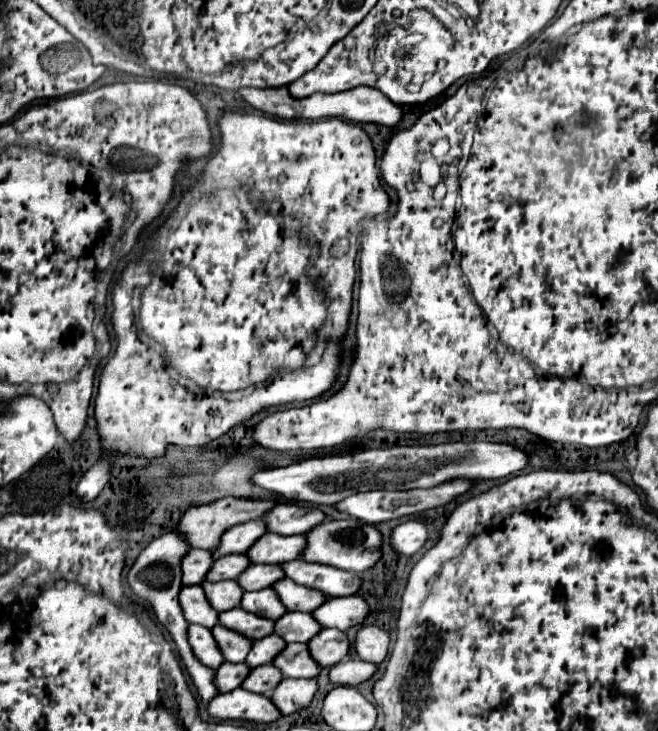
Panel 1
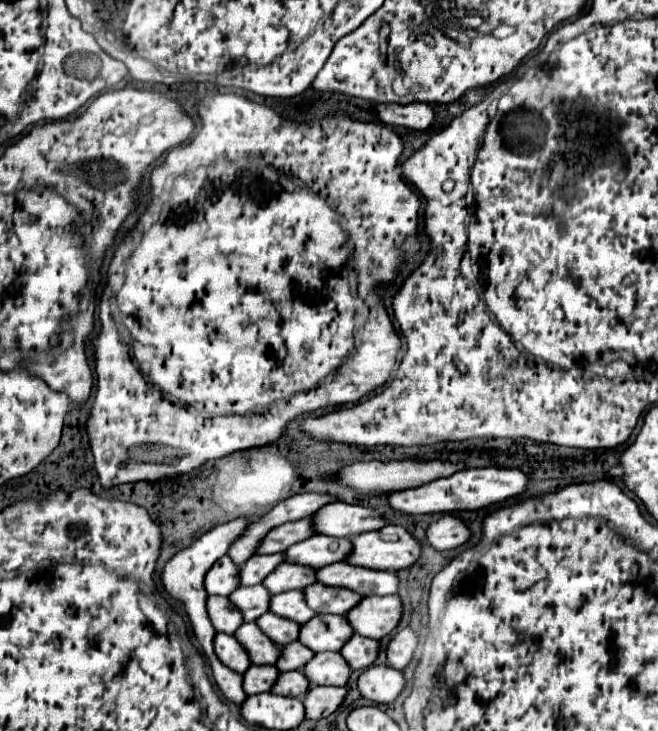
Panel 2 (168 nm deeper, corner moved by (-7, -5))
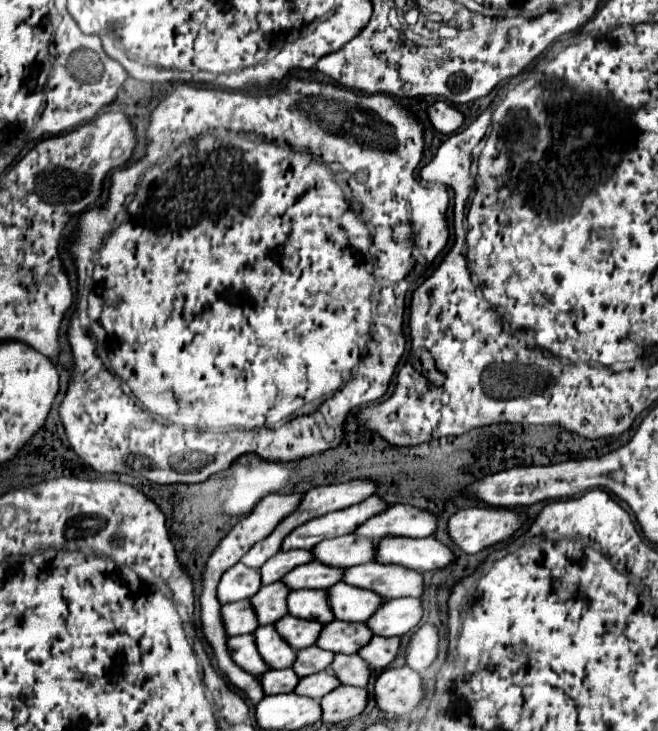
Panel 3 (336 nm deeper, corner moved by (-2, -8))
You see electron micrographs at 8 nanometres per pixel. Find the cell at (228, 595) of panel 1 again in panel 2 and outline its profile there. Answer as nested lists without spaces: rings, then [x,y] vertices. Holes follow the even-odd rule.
[[[262,585],[238,587],[228,595],[228,599],[240,609],[244,621],[256,621],[262,613],[268,611],[270,593]]]

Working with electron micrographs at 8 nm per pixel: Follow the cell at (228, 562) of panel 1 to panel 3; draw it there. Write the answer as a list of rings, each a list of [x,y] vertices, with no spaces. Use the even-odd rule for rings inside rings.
[[[281,550],[271,560],[267,560],[263,564],[261,580],[263,580],[263,584],[273,584],[273,582],[281,580],[293,568],[297,568],[301,564],[307,564],[311,560],[313,560],[311,550]]]

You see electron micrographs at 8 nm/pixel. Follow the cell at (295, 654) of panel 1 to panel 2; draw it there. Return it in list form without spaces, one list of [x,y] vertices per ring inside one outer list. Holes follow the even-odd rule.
[[[316,653],[304,669],[300,669],[312,685],[334,685],[344,687],[350,677],[350,667],[340,653]]]

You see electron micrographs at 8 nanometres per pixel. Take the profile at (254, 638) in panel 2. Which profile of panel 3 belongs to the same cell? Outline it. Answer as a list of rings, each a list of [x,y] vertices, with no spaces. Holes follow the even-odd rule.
[[[273,624],[259,626],[255,630],[259,654],[271,668],[291,668],[295,662],[295,648],[291,648],[275,630]]]

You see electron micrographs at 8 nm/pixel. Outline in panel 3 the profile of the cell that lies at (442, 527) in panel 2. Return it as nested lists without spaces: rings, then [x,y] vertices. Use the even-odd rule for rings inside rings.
[[[465,508],[449,518],[449,534],[463,552],[477,554],[489,546],[507,542],[525,522],[527,514],[515,508]]]

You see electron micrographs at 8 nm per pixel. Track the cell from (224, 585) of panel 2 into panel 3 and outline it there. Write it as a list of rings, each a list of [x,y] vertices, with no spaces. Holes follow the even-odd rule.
[[[239,562],[221,576],[221,582],[217,588],[217,598],[221,604],[237,602],[237,600],[255,596],[255,592],[259,592],[259,588],[261,588],[259,570],[247,568],[245,564]]]

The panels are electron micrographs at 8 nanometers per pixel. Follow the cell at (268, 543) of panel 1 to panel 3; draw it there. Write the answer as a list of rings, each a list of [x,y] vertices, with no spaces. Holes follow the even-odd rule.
[[[347,534],[347,536],[323,540],[313,548],[313,554],[315,560],[321,560],[323,564],[351,568],[375,560],[375,542],[365,536]]]

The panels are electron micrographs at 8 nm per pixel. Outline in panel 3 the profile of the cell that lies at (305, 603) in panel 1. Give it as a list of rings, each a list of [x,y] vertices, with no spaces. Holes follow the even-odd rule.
[[[337,582],[327,592],[329,592],[329,602],[335,612],[335,618],[345,620],[345,622],[365,622],[385,602],[383,596],[371,590],[355,588],[343,582]]]

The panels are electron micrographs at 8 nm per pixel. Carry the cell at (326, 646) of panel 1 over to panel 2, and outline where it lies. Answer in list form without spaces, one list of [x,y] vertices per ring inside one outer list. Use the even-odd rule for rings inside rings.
[[[352,635],[352,641],[348,641],[344,649],[340,649],[340,655],[354,671],[362,671],[374,663],[378,655],[378,641],[366,639],[362,635]]]

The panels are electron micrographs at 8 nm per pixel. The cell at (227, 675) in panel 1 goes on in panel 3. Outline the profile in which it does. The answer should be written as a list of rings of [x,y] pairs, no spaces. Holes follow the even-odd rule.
[[[291,668],[287,670],[271,670],[261,676],[261,686],[267,694],[287,694],[295,690],[295,684],[299,684],[299,676]]]

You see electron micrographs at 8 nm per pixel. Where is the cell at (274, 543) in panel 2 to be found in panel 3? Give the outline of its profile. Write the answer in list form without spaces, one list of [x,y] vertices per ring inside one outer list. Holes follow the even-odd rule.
[[[371,496],[369,500],[365,500],[361,504],[355,504],[351,508],[345,508],[345,510],[339,510],[339,512],[331,512],[327,516],[309,520],[307,524],[295,528],[295,532],[291,532],[283,540],[283,550],[291,550],[291,548],[311,550],[321,540],[351,534],[351,532],[355,532],[355,528],[359,524],[367,522],[371,516],[377,516],[387,506],[389,504],[381,496]]]

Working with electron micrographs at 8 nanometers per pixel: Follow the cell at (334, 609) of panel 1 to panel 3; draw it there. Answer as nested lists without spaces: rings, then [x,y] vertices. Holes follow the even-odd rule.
[[[417,598],[387,600],[379,612],[375,612],[367,626],[379,636],[405,636],[411,632],[423,616],[423,604]]]

